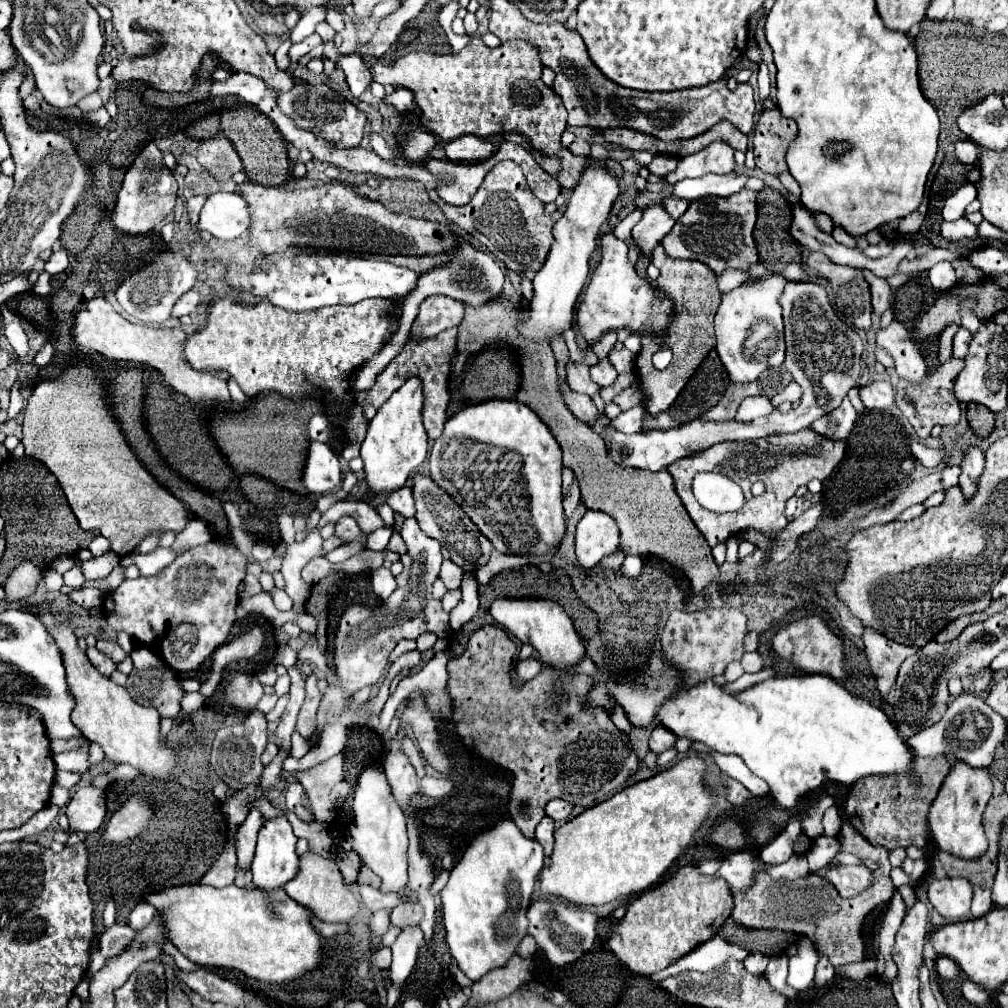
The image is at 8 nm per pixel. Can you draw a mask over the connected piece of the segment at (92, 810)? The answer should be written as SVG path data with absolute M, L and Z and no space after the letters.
M86 786L78 788L66 806L66 816L70 828L76 832L94 832L102 826L106 816L106 798L104 790Z

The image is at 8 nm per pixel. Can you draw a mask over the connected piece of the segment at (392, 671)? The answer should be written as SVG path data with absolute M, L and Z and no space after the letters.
M417 649L402 654L393 662L393 664L390 665L388 669L389 679L393 679L393 676L397 676L404 668L415 668L419 664L420 659L421 652L419 652Z

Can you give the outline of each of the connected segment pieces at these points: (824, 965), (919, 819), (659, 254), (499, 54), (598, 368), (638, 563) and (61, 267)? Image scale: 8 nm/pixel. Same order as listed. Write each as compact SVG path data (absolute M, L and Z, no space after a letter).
M818 952L818 958L820 960L816 966L816 986L824 988L824 984L832 984L832 980L836 980L836 974L834 974L834 966L822 952Z
M916 756L912 760L912 772L924 772L924 784L912 782L908 774L892 774L892 776L866 776L858 780L846 800L844 812L850 820L850 824L870 842L880 844L886 850L892 848L908 848L910 844L926 846L930 840L930 828L928 828L928 808L932 800L936 798L936 792L940 790L940 784L944 782L944 776L950 770L950 762L946 756L934 756L934 758L920 758Z
M660 246L652 256L652 264L656 264L656 268L660 270L658 288L666 296L670 296L672 302L674 302L674 316L670 320L666 336L662 338L674 354L670 366L666 370L656 370L652 366L654 346L660 340L650 336L650 334L646 334L642 338L642 350L636 356L636 372L640 376L640 386L648 394L646 410L650 410L650 414L654 416L654 414L664 412L672 406L672 402L676 400L680 390L686 386L690 376L696 372L700 362L708 356L710 350L714 350L714 346L716 346L716 340L714 340L714 314L720 306L722 292L716 284L716 274L706 264L702 264L698 260L672 260L670 256L664 256L664 250Z
M472 36L458 54L410 52L394 66L382 66L380 70L378 64L372 66L374 80L412 90L422 110L424 128L444 142L466 134L486 138L510 130L524 132L536 150L546 156L560 156L562 172L556 180L562 188L574 188L590 164L584 156L576 156L560 144L560 136L566 130L566 108L560 96L540 80L540 52L530 42L510 40L498 48L488 48L478 36Z
M602 360L590 368L590 378L602 388L610 386L616 380L616 376L618 376L618 372L612 368L612 364L608 360Z
M628 554L622 564L622 572L628 576L638 576L640 570L642 570L642 558L638 554Z
M60 248L58 252L52 252L52 256L48 258L48 262L46 262L44 270L46 270L48 274L56 276L56 274L64 272L64 270L66 270L66 266L68 266L68 254L66 254L66 250L64 250L64 248Z

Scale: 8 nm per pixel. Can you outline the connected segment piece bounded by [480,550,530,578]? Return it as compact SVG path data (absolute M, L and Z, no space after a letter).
M492 550L490 552L490 560L484 566L480 566L480 570L484 570L488 574L486 578L492 578L492 576L496 576L502 570L510 570L510 568L516 568L516 566L524 566L528 562L530 562L528 556L512 556L512 554L502 554L502 552Z

